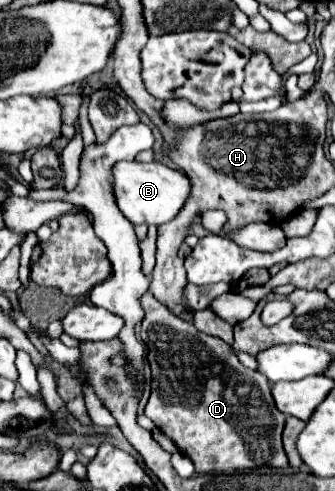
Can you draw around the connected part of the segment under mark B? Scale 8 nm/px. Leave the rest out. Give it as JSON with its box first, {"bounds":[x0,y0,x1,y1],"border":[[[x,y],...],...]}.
{"bounds":[112,161,190,225],"border":[[[118,161],[112,167],[112,185],[116,205],[132,225],[162,225],[172,221],[178,215],[190,191],[190,183],[184,173],[170,169],[168,165],[162,165],[158,161]]]}

